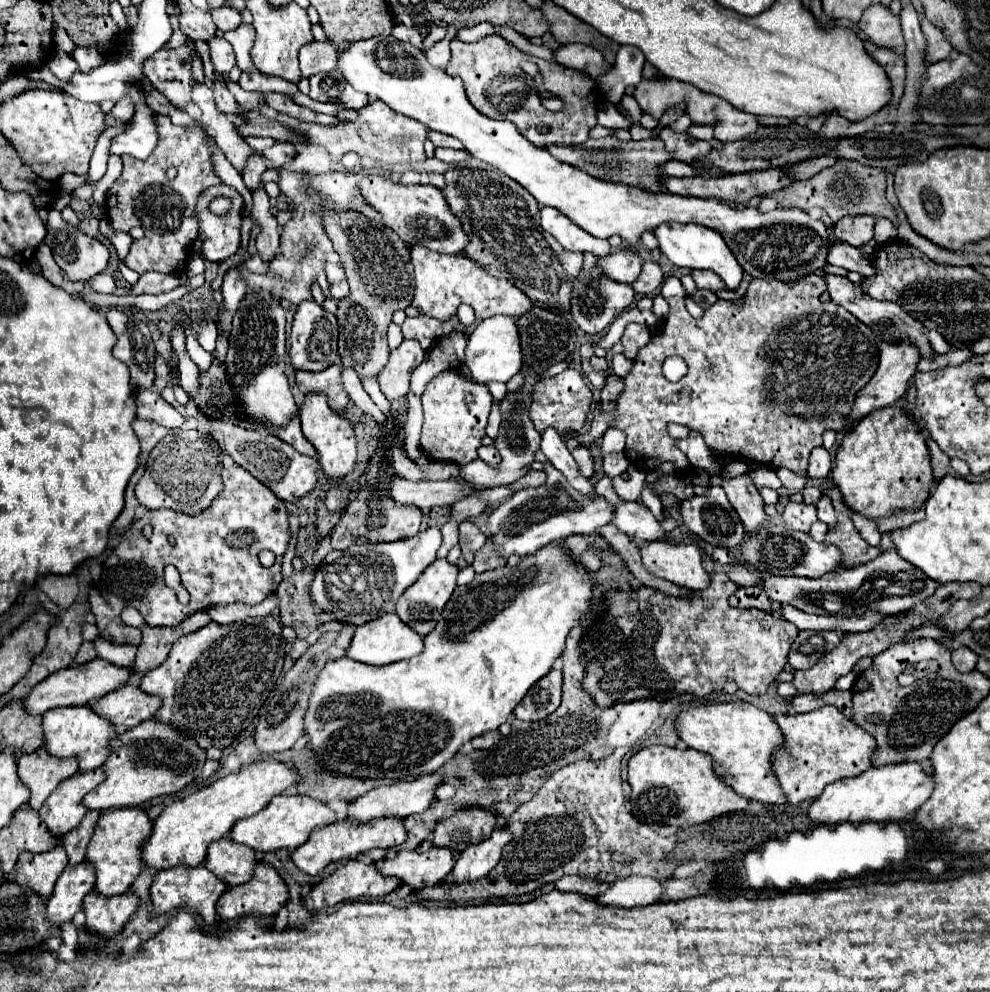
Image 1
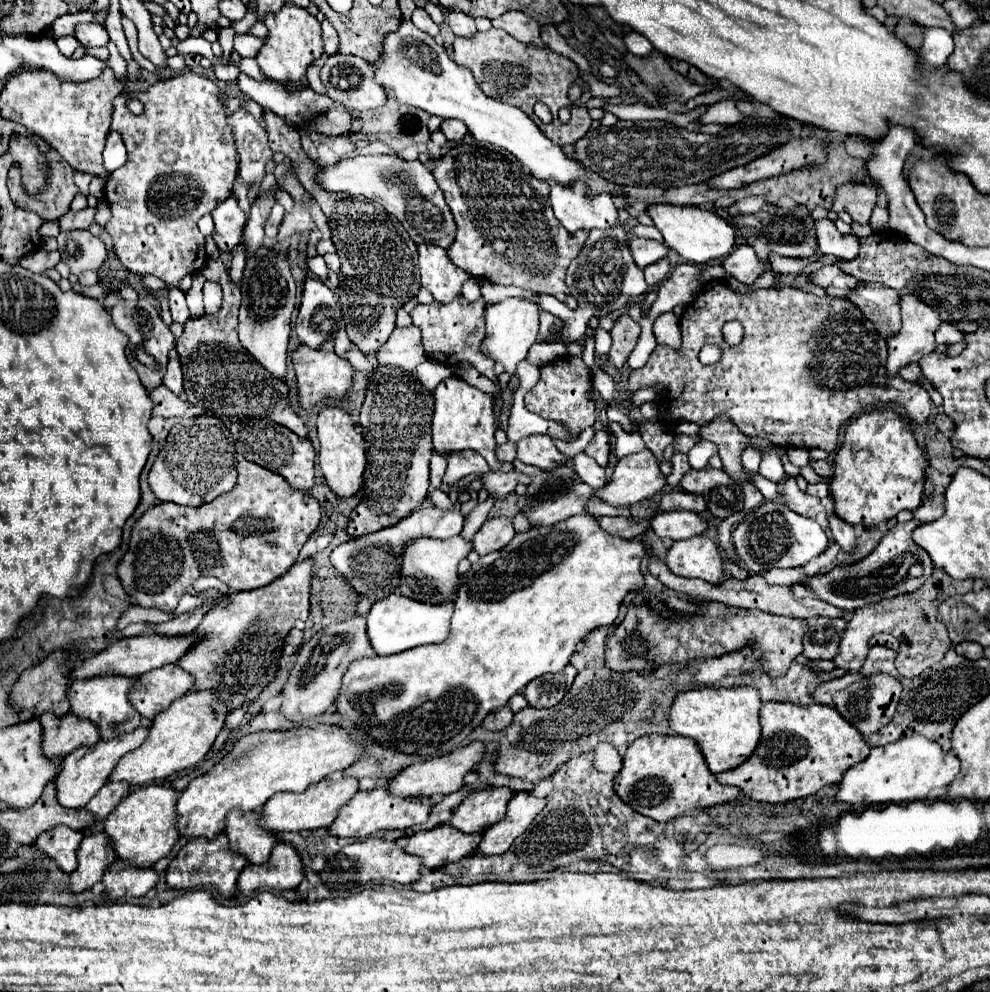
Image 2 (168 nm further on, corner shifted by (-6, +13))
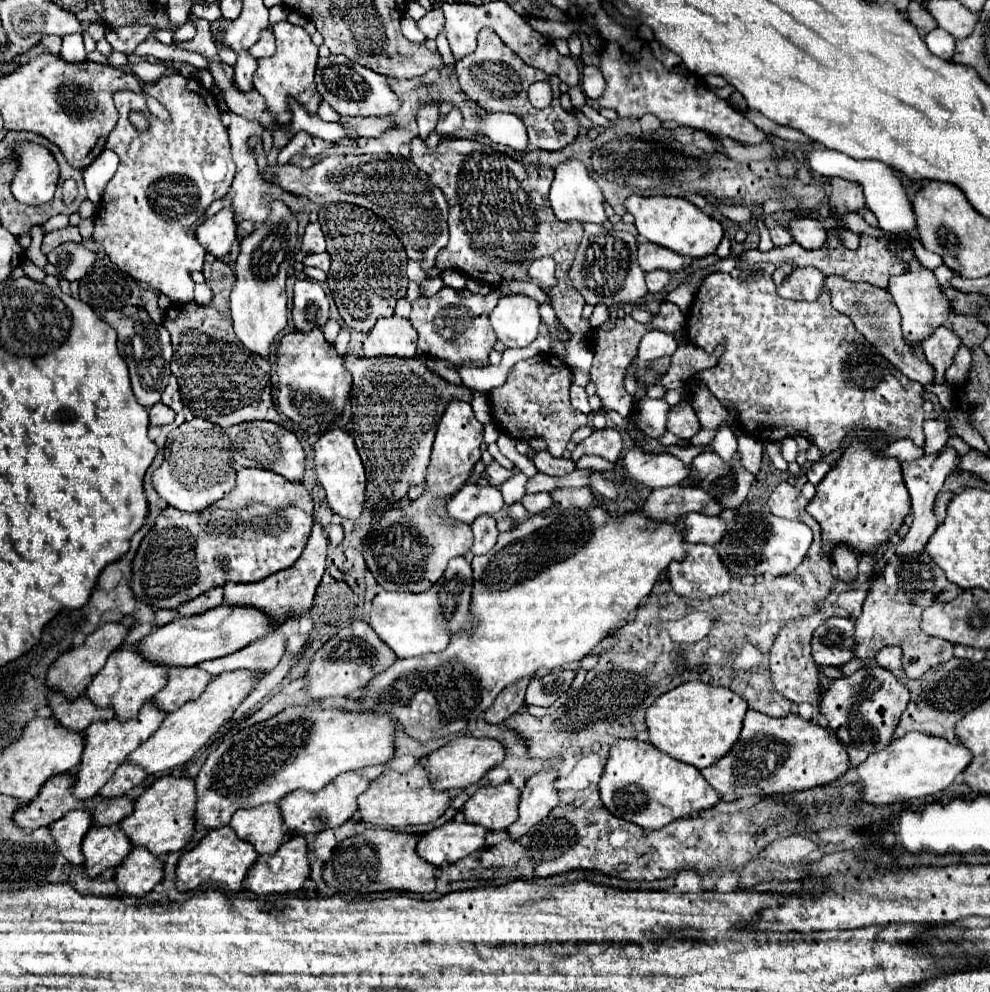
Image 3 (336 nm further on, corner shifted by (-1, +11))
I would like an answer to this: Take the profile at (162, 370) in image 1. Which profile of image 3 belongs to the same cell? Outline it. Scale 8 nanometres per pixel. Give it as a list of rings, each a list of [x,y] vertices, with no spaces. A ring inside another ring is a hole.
[[[170,376],[170,382],[162,394],[162,402],[166,406],[170,406],[174,412],[180,412],[184,408],[182,400],[180,400],[180,394],[178,394],[178,382],[176,382],[176,376]]]

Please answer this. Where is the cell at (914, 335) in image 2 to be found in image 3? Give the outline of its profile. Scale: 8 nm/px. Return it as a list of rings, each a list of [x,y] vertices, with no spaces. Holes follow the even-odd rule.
[[[916,230],[914,232],[904,232],[904,234],[898,234],[898,236],[892,236],[890,234],[890,250],[896,250],[902,254],[902,262],[904,262],[904,268],[906,272],[902,276],[892,276],[890,278],[890,284],[888,284],[888,292],[892,294],[898,310],[900,310],[900,316],[902,316],[902,332],[906,336],[908,342],[922,342],[922,338],[926,338],[926,334],[932,334],[938,326],[942,326],[948,316],[950,316],[950,302],[946,298],[946,294],[942,292],[936,276],[932,270],[928,270],[926,266],[922,266],[918,262],[918,258],[914,256],[910,244],[908,244],[908,238],[918,238]]]

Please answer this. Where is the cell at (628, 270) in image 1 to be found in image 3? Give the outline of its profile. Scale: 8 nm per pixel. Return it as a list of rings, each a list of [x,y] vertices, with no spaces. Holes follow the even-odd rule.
[[[640,242],[638,262],[640,262],[644,272],[652,272],[652,270],[678,272],[684,266],[684,258],[680,254],[666,250],[662,246],[654,246],[650,242]]]

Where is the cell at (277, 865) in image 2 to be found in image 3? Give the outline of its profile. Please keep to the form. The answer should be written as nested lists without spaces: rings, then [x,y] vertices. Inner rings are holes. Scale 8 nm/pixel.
[[[294,834],[288,842],[280,846],[276,856],[284,858],[278,872],[272,872],[266,866],[266,856],[258,858],[258,862],[244,880],[244,886],[248,890],[256,894],[288,894],[302,888],[304,880],[310,876],[306,838]]]

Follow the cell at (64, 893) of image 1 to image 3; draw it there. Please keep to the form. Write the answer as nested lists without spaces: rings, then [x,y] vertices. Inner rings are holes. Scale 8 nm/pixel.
[[[118,824],[92,826],[82,844],[90,878],[102,874],[106,868],[118,866],[126,858],[126,854],[130,854],[132,848],[134,846],[130,838],[126,838],[124,830],[120,830]]]

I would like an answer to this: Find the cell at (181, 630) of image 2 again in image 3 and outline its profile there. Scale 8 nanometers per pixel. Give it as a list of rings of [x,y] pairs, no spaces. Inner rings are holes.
[[[220,586],[212,588],[206,594],[200,594],[198,598],[182,604],[178,608],[178,612],[180,612],[180,616],[194,616],[194,614],[200,614],[200,612],[212,610],[212,608],[222,604],[222,596],[224,596],[224,588],[220,588]]]

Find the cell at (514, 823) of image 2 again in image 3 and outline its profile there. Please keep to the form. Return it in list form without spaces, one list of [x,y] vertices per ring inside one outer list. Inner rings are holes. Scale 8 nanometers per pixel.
[[[542,770],[526,782],[526,788],[520,796],[520,818],[508,828],[512,840],[528,834],[542,818],[550,814],[554,806],[560,804],[558,790],[554,786],[556,778],[556,770]]]

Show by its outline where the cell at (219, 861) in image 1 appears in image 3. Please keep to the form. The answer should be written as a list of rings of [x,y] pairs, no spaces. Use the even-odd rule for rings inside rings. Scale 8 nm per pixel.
[[[262,804],[248,810],[242,808],[234,814],[230,826],[242,840],[250,842],[258,854],[274,854],[288,838],[278,804]]]

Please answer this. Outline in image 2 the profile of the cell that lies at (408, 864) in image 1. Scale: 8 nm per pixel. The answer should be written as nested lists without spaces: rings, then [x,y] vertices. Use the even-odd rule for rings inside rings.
[[[443,824],[427,832],[415,832],[407,838],[403,850],[407,854],[419,856],[427,868],[435,870],[473,854],[479,840],[481,836],[463,834],[457,828]]]

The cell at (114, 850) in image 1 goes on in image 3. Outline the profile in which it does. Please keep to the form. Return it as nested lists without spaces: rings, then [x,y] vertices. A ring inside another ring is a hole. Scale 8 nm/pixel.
[[[186,774],[158,778],[144,794],[136,800],[134,812],[120,822],[122,830],[130,836],[134,846],[146,846],[152,854],[168,854],[182,850],[196,834],[196,790],[194,780]]]

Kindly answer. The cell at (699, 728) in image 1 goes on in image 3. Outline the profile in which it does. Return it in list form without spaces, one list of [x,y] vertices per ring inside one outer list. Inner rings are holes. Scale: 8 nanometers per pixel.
[[[686,682],[658,696],[658,700],[646,710],[648,742],[664,754],[702,770],[734,746],[742,730],[746,710],[746,700],[728,688],[716,688],[704,682]]]

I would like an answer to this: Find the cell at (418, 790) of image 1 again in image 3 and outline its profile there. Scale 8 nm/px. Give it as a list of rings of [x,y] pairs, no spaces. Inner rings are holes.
[[[458,736],[426,758],[426,770],[430,772],[430,782],[436,790],[454,790],[454,788],[466,788],[470,784],[476,784],[480,778],[488,774],[488,770],[498,766],[502,760],[504,760],[502,742],[494,738]]]

